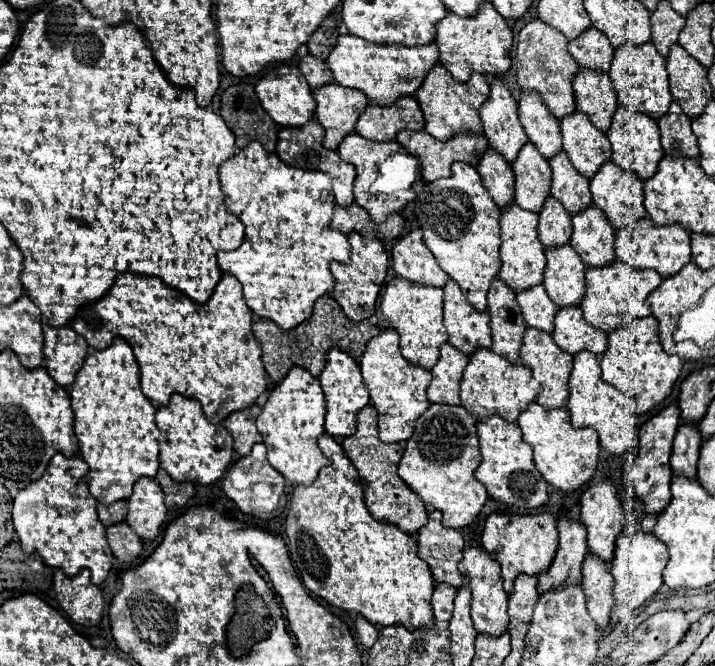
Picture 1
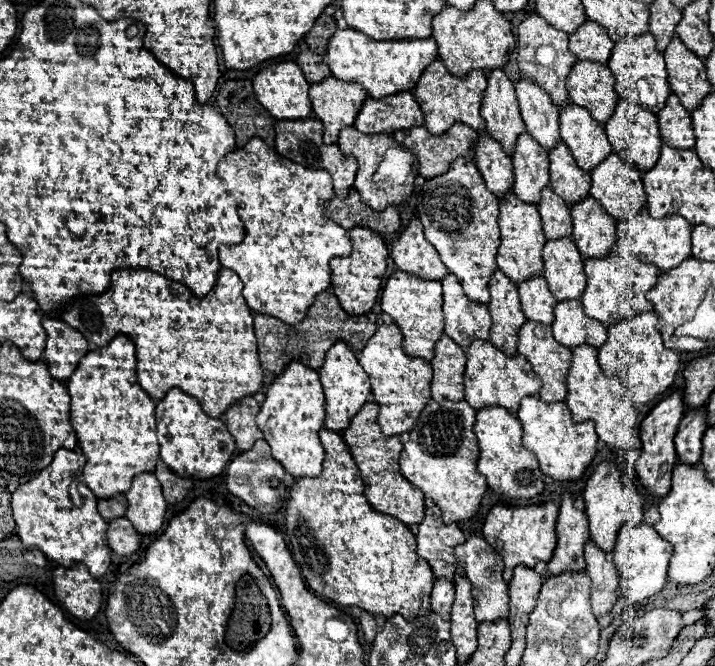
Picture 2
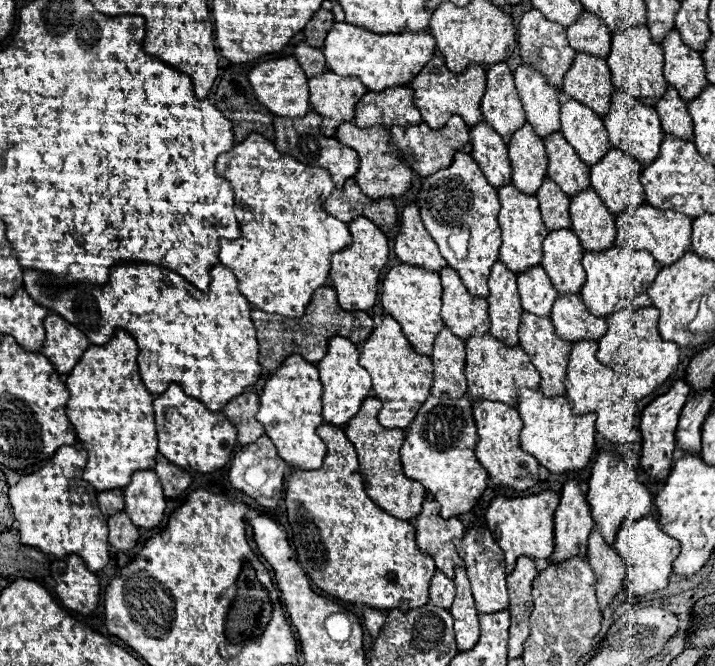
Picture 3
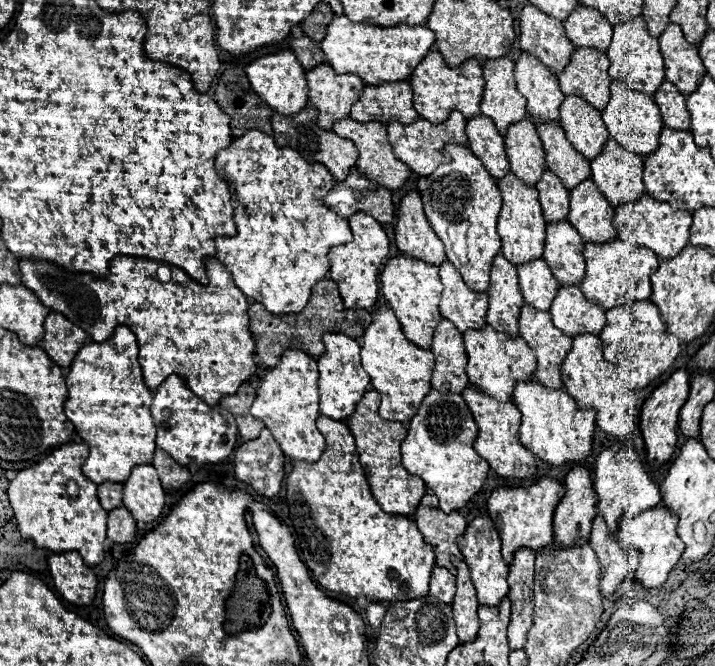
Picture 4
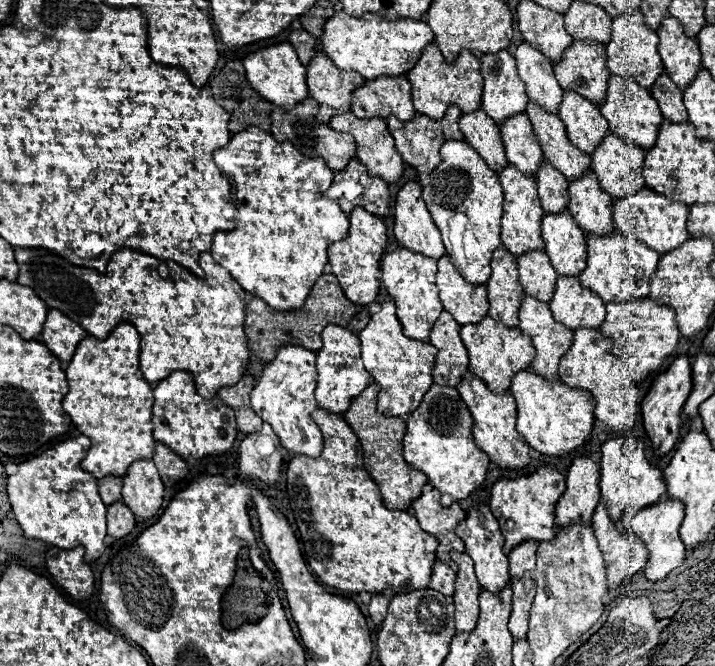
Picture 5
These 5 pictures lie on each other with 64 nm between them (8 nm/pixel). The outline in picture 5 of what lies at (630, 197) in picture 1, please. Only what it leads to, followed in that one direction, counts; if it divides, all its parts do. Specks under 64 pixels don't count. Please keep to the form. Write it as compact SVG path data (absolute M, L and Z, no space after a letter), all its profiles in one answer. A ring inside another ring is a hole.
M608 134L592 154L592 172L596 174L600 188L614 200L638 192L638 188L644 186L644 154L646 152L638 146Z

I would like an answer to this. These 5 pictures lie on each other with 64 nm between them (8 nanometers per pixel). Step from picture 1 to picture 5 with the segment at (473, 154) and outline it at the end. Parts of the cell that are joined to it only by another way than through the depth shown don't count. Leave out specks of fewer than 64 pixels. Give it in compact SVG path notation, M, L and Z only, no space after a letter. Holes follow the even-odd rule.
M450 106L442 120L430 120L428 116L416 116L410 122L400 122L400 120L396 120L392 116L392 118L388 118L388 130L390 130L392 138L394 138L396 150L402 156L402 160L406 164L410 164L412 168L416 168L418 172L430 174L442 162L440 146L446 140L464 140L462 132L460 132L460 124L458 124L460 116L462 116L462 112L458 110L458 106Z

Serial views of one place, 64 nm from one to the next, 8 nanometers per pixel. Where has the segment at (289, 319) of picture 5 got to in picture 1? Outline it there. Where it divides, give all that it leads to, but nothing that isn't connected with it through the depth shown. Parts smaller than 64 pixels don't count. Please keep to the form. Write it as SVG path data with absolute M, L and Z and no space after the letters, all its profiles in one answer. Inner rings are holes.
M322 296L316 304L314 304L314 312L310 316L310 320L306 320L304 324L300 324L298 328L294 330L288 330L288 332L282 332L274 322L270 320L258 320L254 326L254 336L258 338L260 346L262 346L262 362L264 362L264 368L266 372L270 374L270 378L278 384L284 380L286 372L294 366L300 366L304 370L308 370L312 376L320 376L324 364L326 364L326 354L330 352L330 348L340 348L344 350L346 354L350 354L354 360L358 360L364 350L366 350L366 344L378 336L378 328L372 326L368 320L362 320L362 322L352 322L344 316L342 308L338 306L338 302L330 296Z

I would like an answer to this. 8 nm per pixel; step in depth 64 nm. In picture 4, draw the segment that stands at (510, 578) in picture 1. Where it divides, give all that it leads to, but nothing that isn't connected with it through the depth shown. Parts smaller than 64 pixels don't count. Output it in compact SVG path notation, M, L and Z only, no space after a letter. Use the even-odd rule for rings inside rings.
M540 478L530 486L520 488L496 488L488 500L488 516L494 520L494 526L502 540L502 556L508 566L514 560L514 554L522 548L530 548L534 552L550 546L554 542L552 530L552 514L558 500L564 496L564 486L554 478Z

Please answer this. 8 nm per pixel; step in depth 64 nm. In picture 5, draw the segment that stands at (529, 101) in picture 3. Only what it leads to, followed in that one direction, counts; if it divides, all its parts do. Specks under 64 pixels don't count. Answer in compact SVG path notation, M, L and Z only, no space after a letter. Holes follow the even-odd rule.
M526 42L518 46L514 56L516 56L516 66L518 66L518 78L524 82L528 98L540 108L546 108L546 112L556 114L562 102L564 90L554 78L550 60L546 60L542 52L538 52Z

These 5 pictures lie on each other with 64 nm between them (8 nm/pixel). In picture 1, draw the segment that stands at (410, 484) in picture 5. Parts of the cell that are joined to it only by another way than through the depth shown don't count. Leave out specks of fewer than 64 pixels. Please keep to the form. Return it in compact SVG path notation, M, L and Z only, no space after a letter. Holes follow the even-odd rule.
M366 406L358 414L358 432L354 436L344 438L342 448L360 474L360 480L364 484L364 500L366 500L368 512L380 522L394 524L402 532L418 534L420 528L424 528L428 520L426 506L402 480L398 480L396 472L398 472L400 458L402 458L402 448L400 444L384 444L378 440L378 424L376 424L374 406Z

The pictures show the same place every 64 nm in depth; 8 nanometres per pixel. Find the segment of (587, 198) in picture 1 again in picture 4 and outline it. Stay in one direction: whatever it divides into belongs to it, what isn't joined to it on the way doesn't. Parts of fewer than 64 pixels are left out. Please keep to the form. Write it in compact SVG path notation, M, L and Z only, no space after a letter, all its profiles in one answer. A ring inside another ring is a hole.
M538 124L538 134L546 150L546 166L568 190L590 178L590 162L572 148L560 124Z

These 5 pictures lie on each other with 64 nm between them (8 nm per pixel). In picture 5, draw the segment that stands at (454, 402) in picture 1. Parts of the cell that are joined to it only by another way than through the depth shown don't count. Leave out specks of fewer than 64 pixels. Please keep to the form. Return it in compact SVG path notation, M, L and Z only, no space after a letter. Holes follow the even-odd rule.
M442 312L434 324L430 332L430 344L438 350L432 370L434 384L456 388L466 374L468 352L460 340L460 326L448 312Z

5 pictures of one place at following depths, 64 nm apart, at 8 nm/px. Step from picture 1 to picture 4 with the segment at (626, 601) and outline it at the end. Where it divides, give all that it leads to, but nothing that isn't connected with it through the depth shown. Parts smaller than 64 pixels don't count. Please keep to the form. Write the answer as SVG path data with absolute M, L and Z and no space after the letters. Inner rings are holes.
M656 506L652 510L646 510L630 520L624 520L616 532L618 542L626 548L626 550L634 550L638 552L640 564L638 568L632 572L632 578L646 590L650 588L660 588L666 584L668 574L672 572L672 568L678 564L684 544L682 540L676 536L676 522L678 518L674 514L670 514L664 506Z

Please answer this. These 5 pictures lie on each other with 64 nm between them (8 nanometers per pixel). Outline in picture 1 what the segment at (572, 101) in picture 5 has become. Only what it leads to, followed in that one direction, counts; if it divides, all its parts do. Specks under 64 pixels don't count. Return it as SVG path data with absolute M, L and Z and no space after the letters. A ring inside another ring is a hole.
M574 112L560 122L564 152L568 154L574 168L588 180L598 174L600 166L610 160L608 138L592 126L586 114Z

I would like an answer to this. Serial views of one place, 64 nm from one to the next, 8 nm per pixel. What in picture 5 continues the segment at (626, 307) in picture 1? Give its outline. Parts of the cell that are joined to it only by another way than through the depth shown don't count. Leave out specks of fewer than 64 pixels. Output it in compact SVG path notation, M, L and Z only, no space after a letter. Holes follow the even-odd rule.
M620 232L608 236L588 236L588 266L580 280L584 288L594 290L604 304L628 302L634 298L646 298L650 294L650 276L658 268L660 254L634 238L624 238Z

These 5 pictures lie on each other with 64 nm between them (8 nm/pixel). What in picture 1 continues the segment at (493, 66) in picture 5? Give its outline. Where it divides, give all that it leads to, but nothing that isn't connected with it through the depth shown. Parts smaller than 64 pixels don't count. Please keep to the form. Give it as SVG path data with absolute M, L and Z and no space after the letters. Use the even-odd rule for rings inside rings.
M494 78L492 92L480 108L480 118L488 146L512 164L520 148L528 142L528 136L518 122L518 106L514 98L498 78Z

